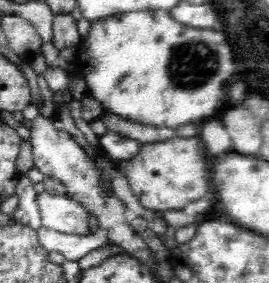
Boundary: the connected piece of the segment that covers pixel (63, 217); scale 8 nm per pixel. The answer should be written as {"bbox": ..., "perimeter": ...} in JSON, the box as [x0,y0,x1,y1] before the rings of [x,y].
{"bbox":[35,190,90,235],"perimeter":[[[45,190],[35,197],[41,225],[60,233],[90,235],[88,212],[67,194],[50,194]]]}

